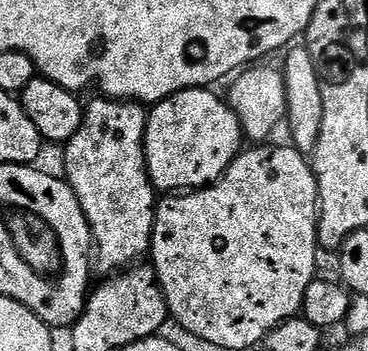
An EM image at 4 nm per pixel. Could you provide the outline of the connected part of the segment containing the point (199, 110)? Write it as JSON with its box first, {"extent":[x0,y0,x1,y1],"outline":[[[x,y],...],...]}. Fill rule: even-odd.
{"extent":[143,90,244,192],"outline":[[[182,90],[150,107],[147,131],[143,133],[143,153],[147,155],[147,175],[156,191],[190,192],[211,186],[244,149],[243,126],[234,108],[213,91]]]}

